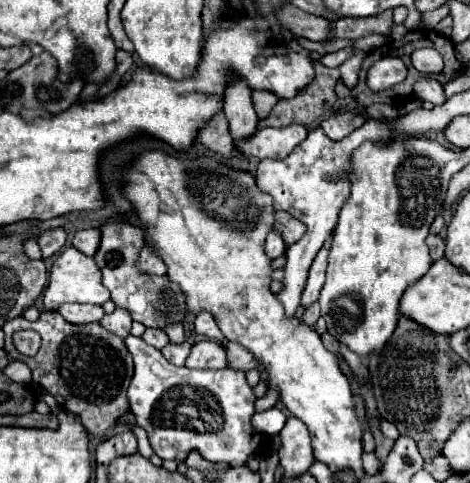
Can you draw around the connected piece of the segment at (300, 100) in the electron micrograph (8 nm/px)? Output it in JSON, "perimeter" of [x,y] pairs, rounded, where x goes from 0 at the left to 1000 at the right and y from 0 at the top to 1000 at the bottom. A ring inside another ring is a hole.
{"perimeter":[[[668,126],[668,164],[630,193],[621,205],[596,205],[566,246],[549,251],[549,263],[609,263],[638,255],[651,267],[668,267],[672,251],[706,230],[715,213],[711,176],[723,164],[719,143],[702,143],[681,126]]]}

